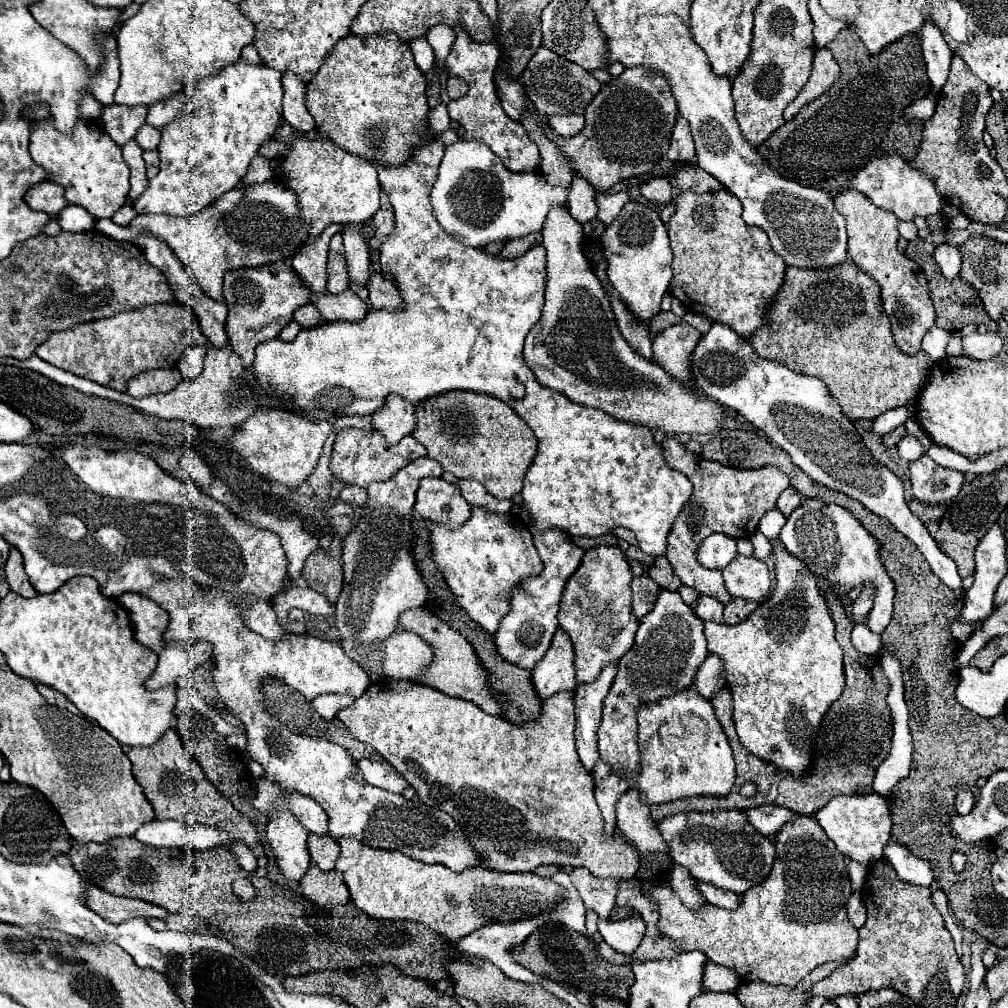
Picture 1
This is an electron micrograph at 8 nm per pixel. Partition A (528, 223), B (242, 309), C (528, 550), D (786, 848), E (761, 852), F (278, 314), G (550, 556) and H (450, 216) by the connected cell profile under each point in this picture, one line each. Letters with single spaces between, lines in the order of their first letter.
A H
B F
C
D
E
G

